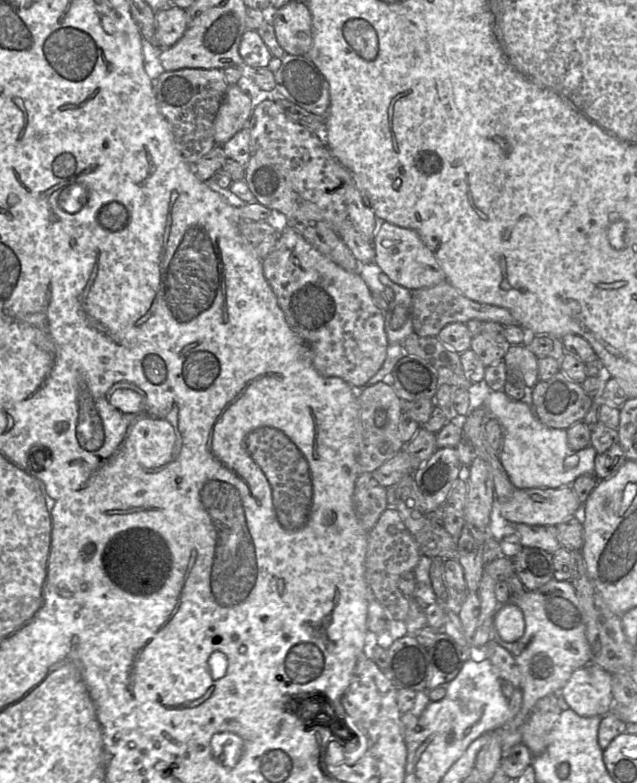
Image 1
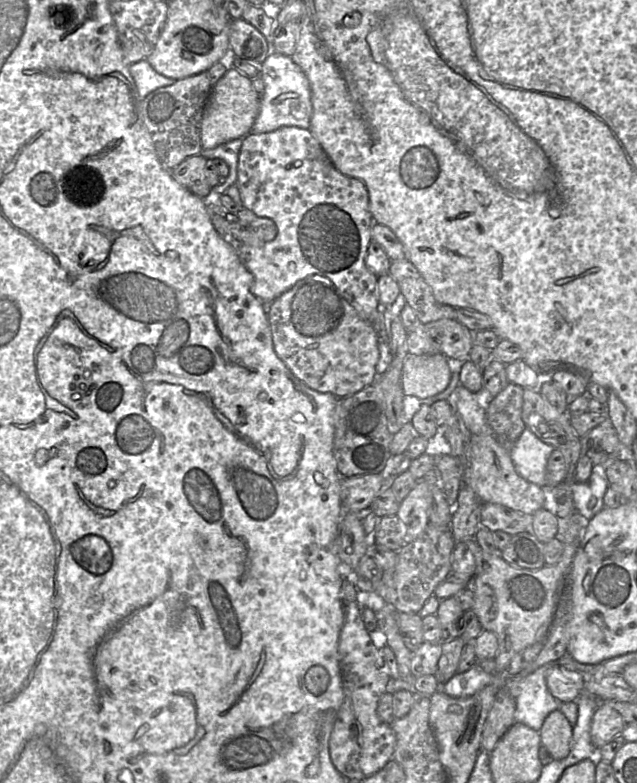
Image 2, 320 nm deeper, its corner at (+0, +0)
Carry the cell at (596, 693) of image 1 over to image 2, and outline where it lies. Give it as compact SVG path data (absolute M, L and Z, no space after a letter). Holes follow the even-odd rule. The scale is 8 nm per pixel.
M559 664L548 669L546 684L551 695L560 703L577 701L585 692L585 676Z

